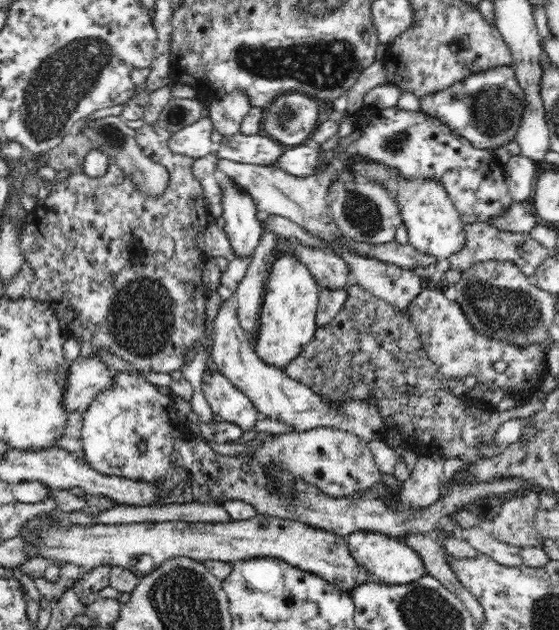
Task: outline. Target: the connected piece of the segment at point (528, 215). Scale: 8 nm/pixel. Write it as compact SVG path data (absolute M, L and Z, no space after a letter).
M530 201L514 202L506 216L491 220L490 225L502 229L503 233L530 234L536 225L542 222L536 214L536 208Z

